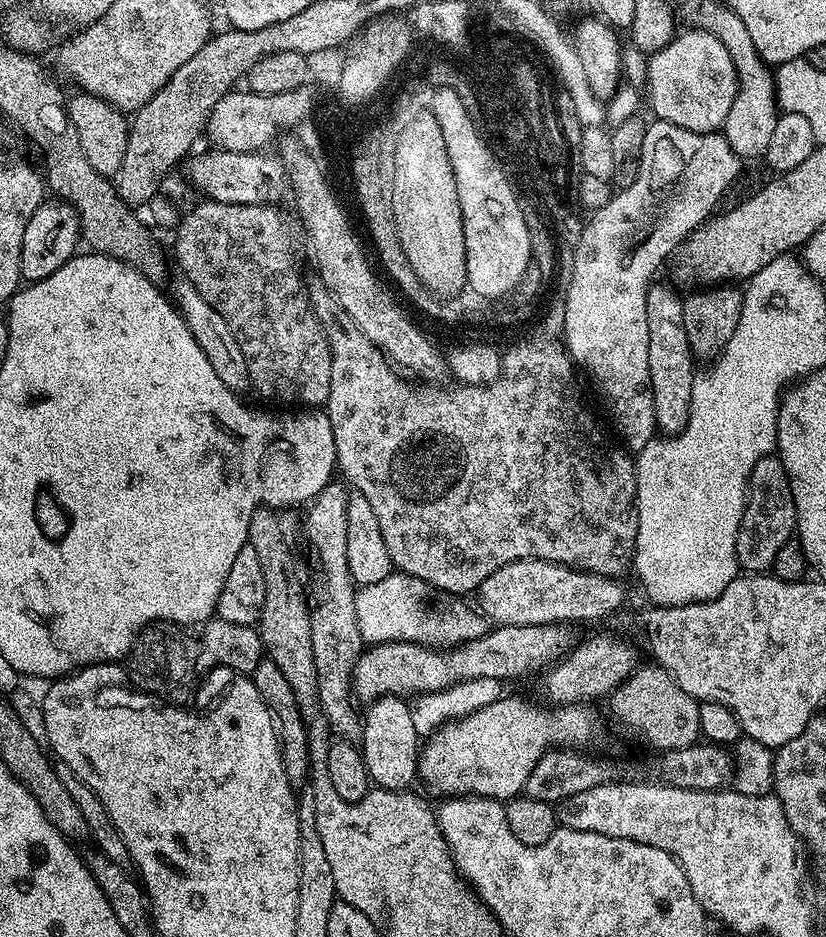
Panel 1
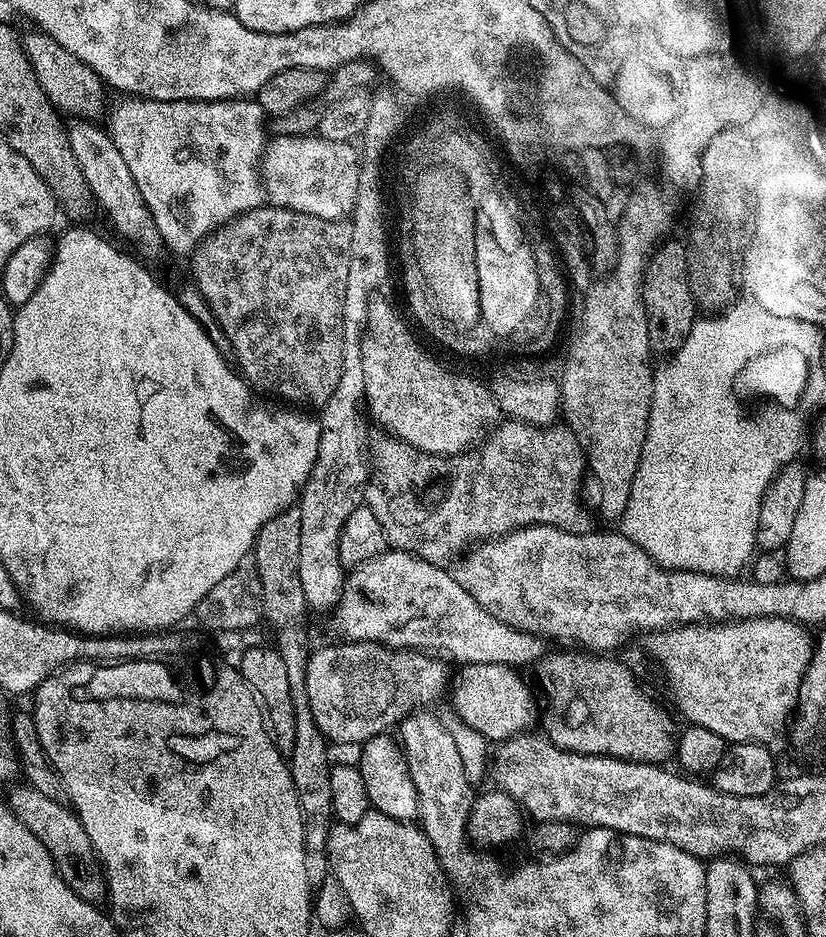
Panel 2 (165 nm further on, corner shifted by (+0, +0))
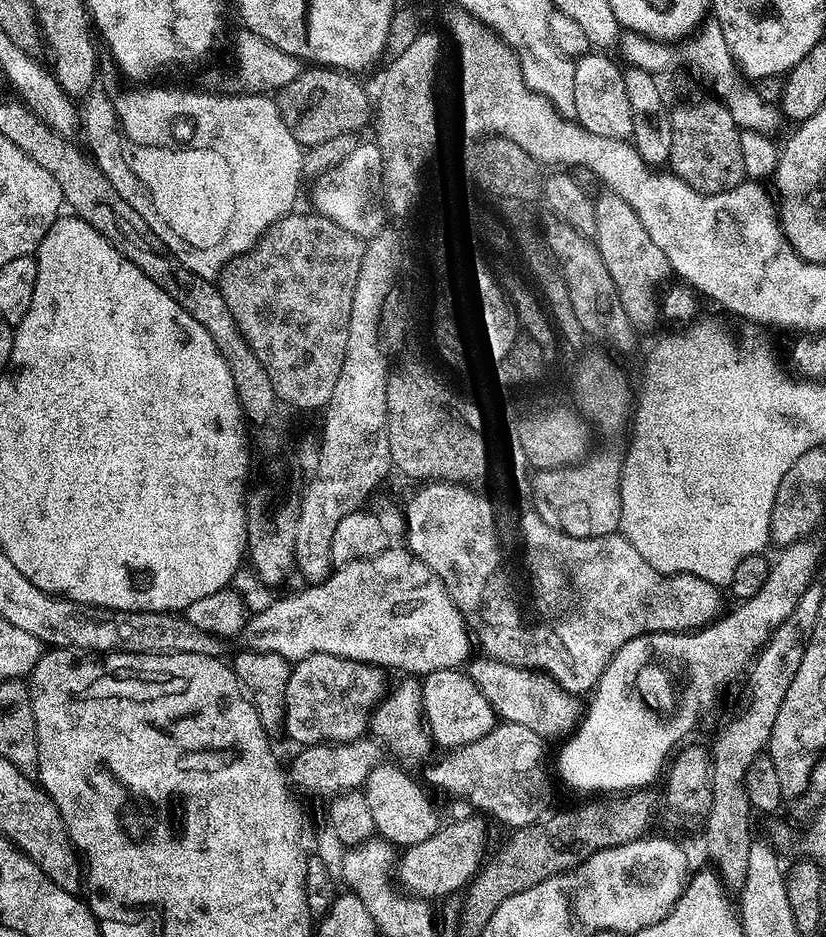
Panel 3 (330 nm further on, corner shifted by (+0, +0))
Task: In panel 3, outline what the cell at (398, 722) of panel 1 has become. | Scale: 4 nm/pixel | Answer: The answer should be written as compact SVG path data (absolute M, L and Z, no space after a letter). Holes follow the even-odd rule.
M381 764L369 774L367 782L362 786L366 802L370 802L370 815L374 817L377 833L393 846L426 842L426 838L430 838L430 834L441 827L442 820L436 817L436 808L432 805L431 798L417 784L402 771Z

